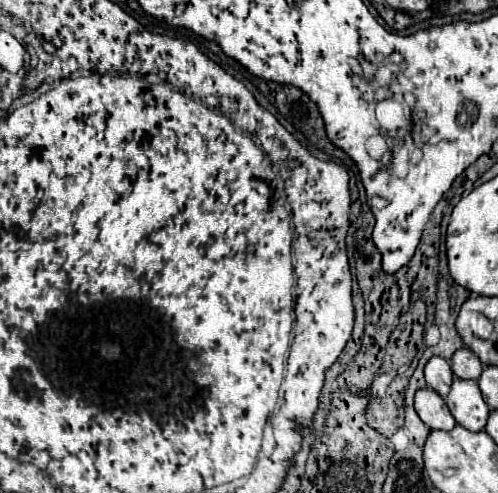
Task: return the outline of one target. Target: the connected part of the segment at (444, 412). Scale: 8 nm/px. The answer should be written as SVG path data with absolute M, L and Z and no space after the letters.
M430 388L418 390L414 398L416 412L420 420L430 428L430 430L452 430L456 426L454 416L450 414L446 402Z

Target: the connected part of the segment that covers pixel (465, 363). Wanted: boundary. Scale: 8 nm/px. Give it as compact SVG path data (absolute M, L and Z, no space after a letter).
M460 348L452 356L452 372L460 380L478 380L478 376L482 374L482 364L472 350Z

